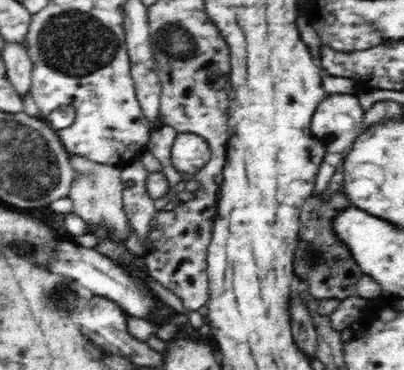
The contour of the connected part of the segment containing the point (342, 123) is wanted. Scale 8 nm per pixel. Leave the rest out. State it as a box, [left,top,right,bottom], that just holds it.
[310,92,364,153]

